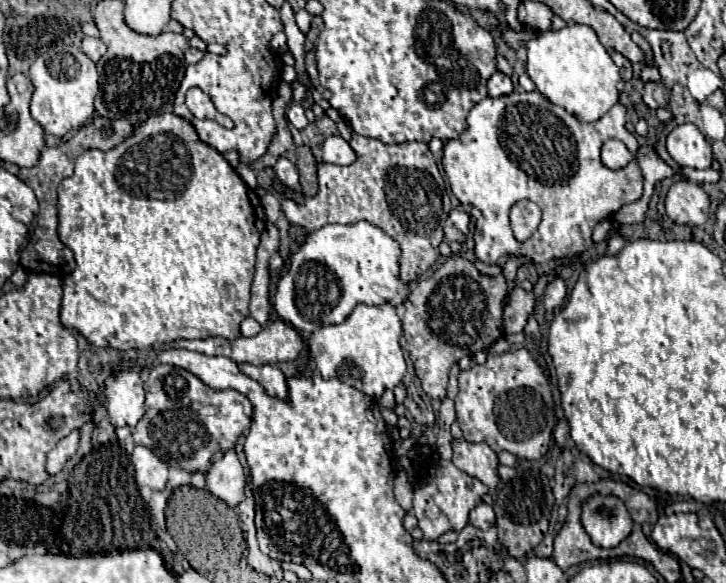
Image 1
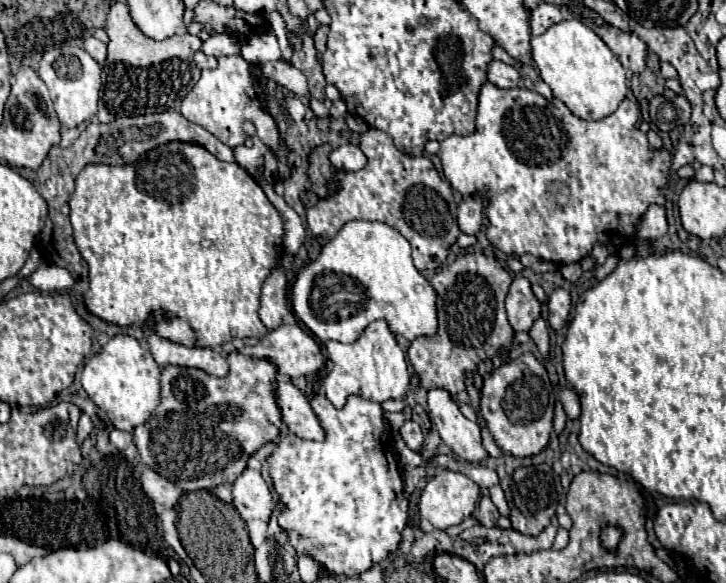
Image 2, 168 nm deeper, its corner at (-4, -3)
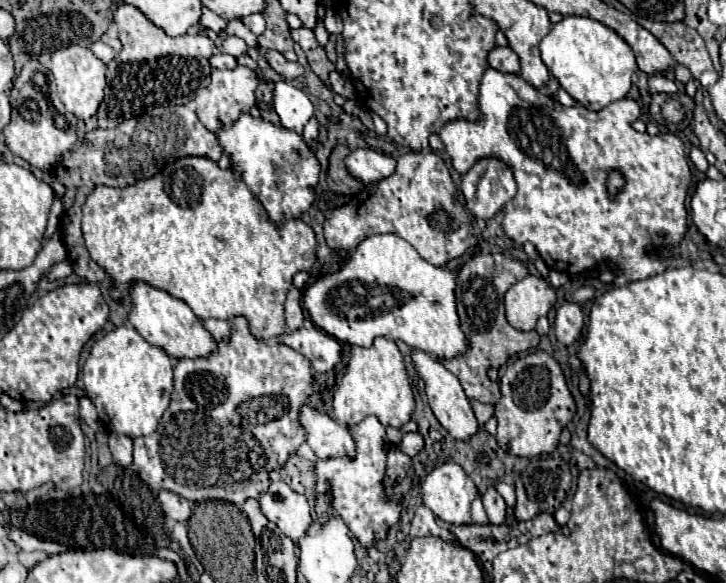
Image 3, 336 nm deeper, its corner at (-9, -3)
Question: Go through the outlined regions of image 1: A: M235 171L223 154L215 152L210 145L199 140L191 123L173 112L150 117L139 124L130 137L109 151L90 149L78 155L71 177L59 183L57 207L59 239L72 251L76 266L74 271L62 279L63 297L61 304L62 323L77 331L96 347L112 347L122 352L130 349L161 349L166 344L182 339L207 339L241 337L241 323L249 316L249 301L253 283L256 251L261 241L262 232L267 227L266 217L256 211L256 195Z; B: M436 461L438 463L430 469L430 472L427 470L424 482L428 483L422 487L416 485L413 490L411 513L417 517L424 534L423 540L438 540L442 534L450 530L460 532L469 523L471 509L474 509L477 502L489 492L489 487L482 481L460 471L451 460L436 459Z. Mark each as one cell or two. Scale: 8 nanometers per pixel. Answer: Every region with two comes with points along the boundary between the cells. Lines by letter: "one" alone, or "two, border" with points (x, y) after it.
A: one
B: one

